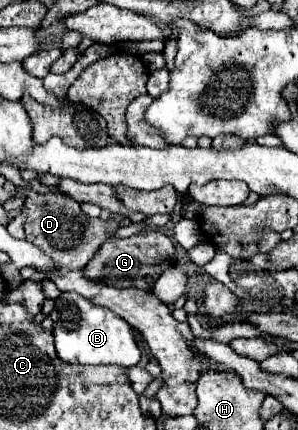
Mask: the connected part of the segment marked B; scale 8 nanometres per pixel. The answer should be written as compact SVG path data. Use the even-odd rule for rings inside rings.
M62 293L54 301L50 313L54 321L54 343L58 357L66 363L80 365L126 365L132 367L140 361L142 353L134 341L134 331L126 321L120 321L110 309L96 307L78 293Z

